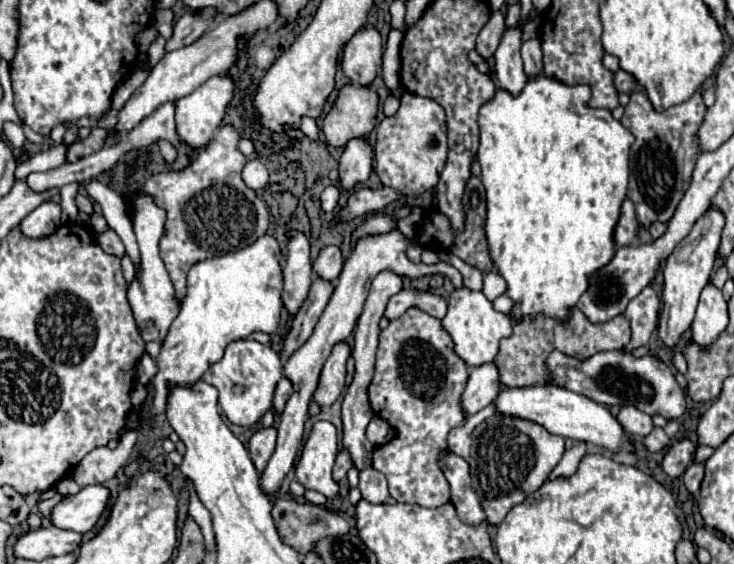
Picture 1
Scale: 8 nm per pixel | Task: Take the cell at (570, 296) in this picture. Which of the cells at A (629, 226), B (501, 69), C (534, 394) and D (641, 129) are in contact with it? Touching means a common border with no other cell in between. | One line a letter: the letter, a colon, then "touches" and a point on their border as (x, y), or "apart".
A: touches (616, 223)
B: touches (514, 94)
C: apart
D: touches (629, 154)

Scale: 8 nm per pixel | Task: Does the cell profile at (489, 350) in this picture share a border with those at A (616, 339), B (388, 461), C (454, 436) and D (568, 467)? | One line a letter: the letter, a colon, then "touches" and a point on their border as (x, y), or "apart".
A: touches (501, 340)
B: touches (453, 345)
C: apart
D: apart

